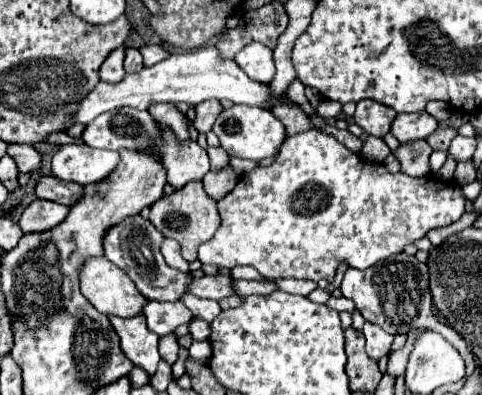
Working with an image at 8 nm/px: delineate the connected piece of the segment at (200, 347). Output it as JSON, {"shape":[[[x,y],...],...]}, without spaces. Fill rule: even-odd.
{"shape":[[[193,341],[193,345],[189,347],[189,355],[193,357],[195,363],[207,365],[209,363],[209,357],[213,355],[209,341]]]}

